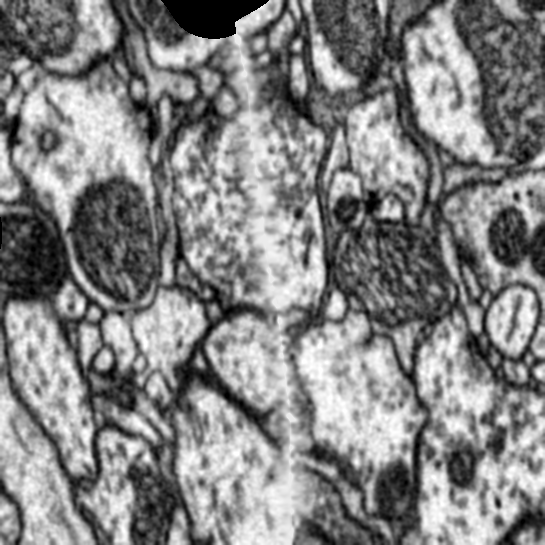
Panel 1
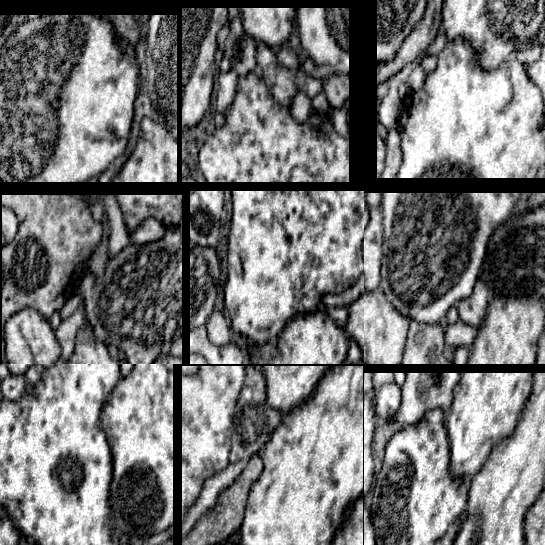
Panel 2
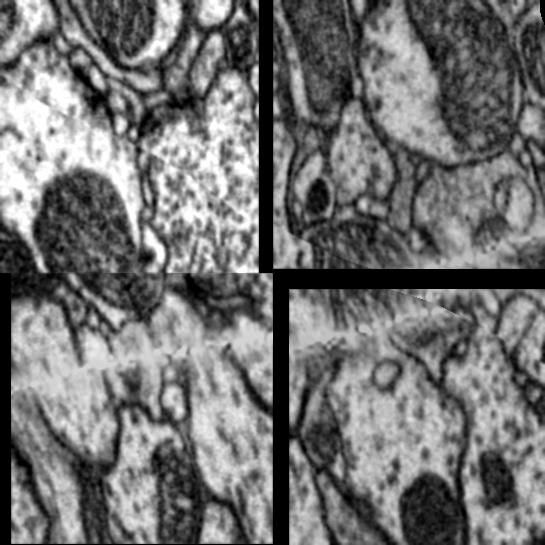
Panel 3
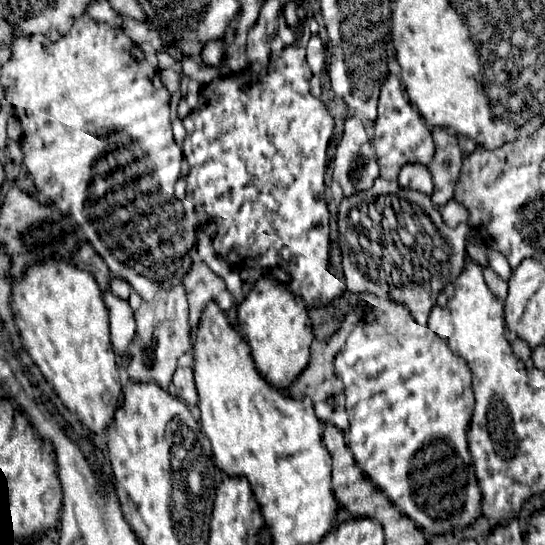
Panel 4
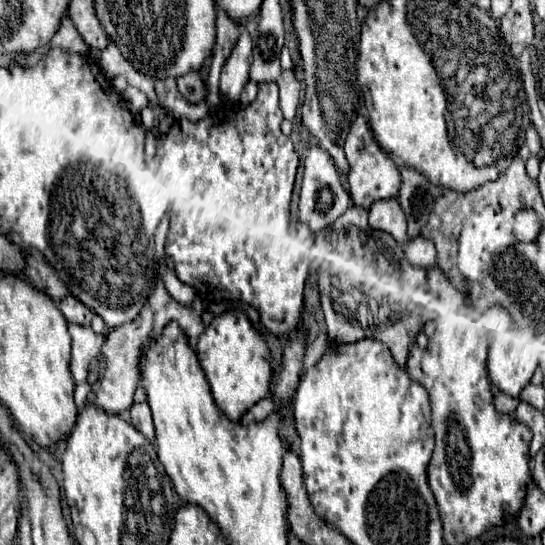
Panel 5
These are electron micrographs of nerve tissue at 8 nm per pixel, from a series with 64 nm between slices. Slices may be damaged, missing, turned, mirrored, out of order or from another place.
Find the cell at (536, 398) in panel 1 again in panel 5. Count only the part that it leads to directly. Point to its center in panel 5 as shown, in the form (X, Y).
(480, 472)

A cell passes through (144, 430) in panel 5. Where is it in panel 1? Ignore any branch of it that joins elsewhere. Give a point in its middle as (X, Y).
(156, 388)

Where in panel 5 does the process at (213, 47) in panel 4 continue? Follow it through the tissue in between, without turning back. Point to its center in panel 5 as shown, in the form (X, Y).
(191, 87)

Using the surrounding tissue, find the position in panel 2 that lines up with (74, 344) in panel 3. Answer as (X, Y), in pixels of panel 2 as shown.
(473, 340)

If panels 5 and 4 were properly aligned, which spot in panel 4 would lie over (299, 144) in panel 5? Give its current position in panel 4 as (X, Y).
(332, 110)

